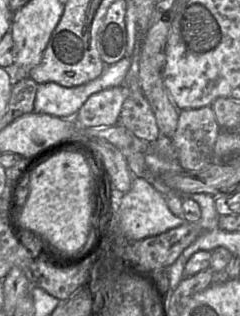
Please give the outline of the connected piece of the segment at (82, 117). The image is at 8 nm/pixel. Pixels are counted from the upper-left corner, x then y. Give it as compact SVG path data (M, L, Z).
M127 86L111 87L91 95L73 117L85 128L110 127L119 123L122 105L130 95Z

